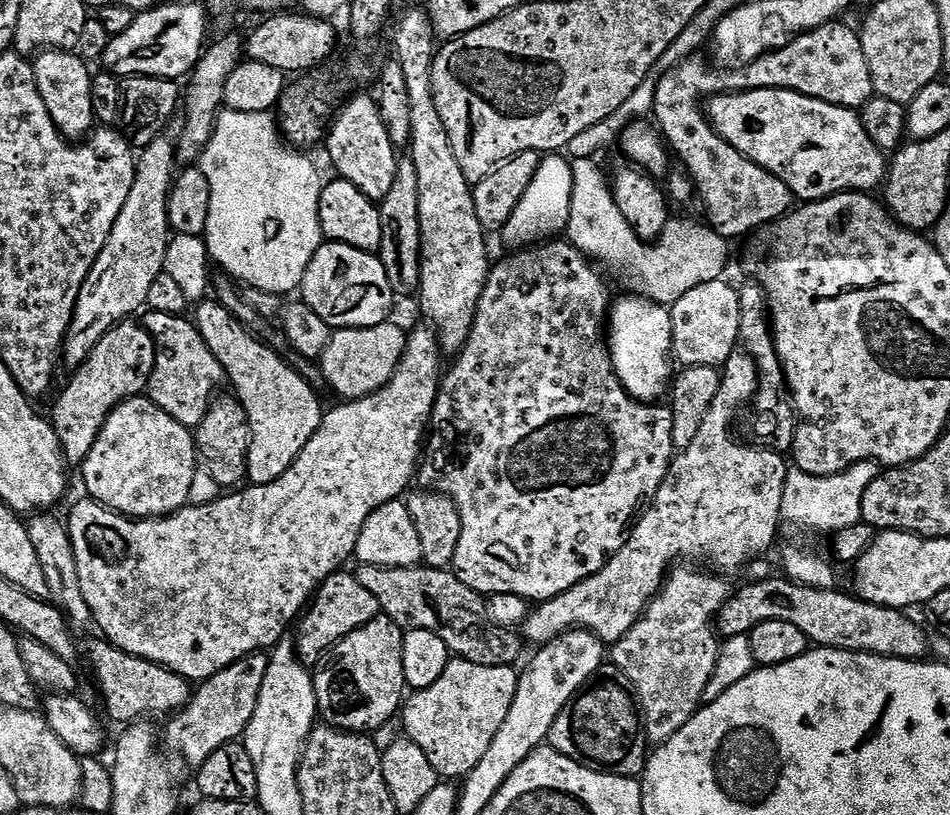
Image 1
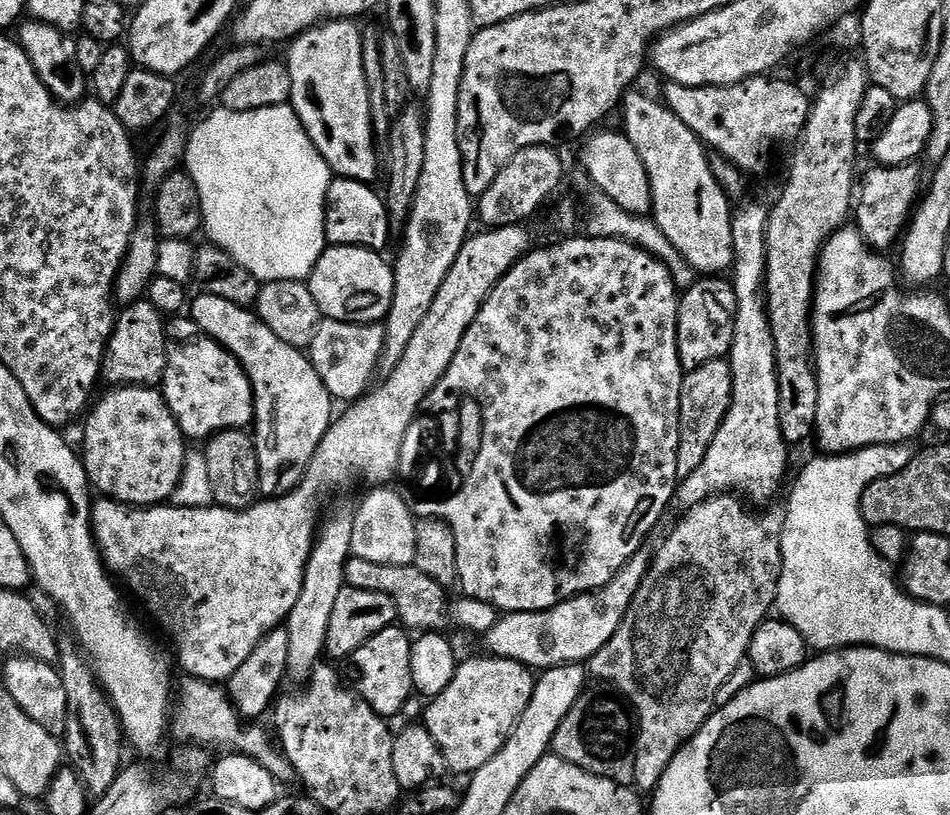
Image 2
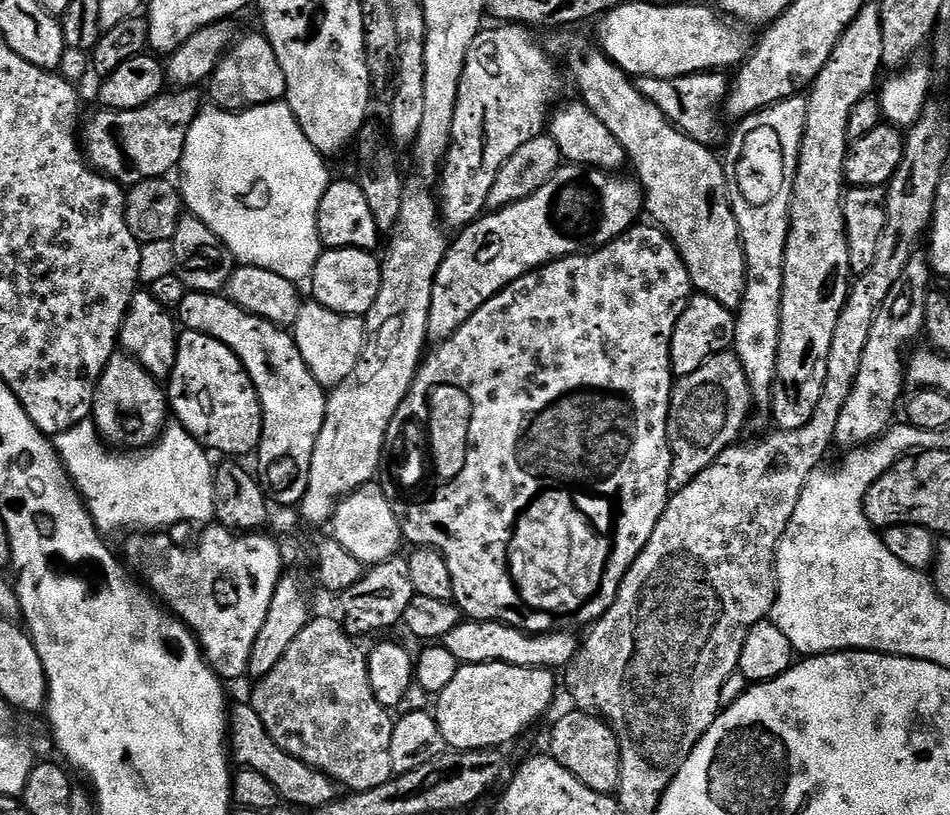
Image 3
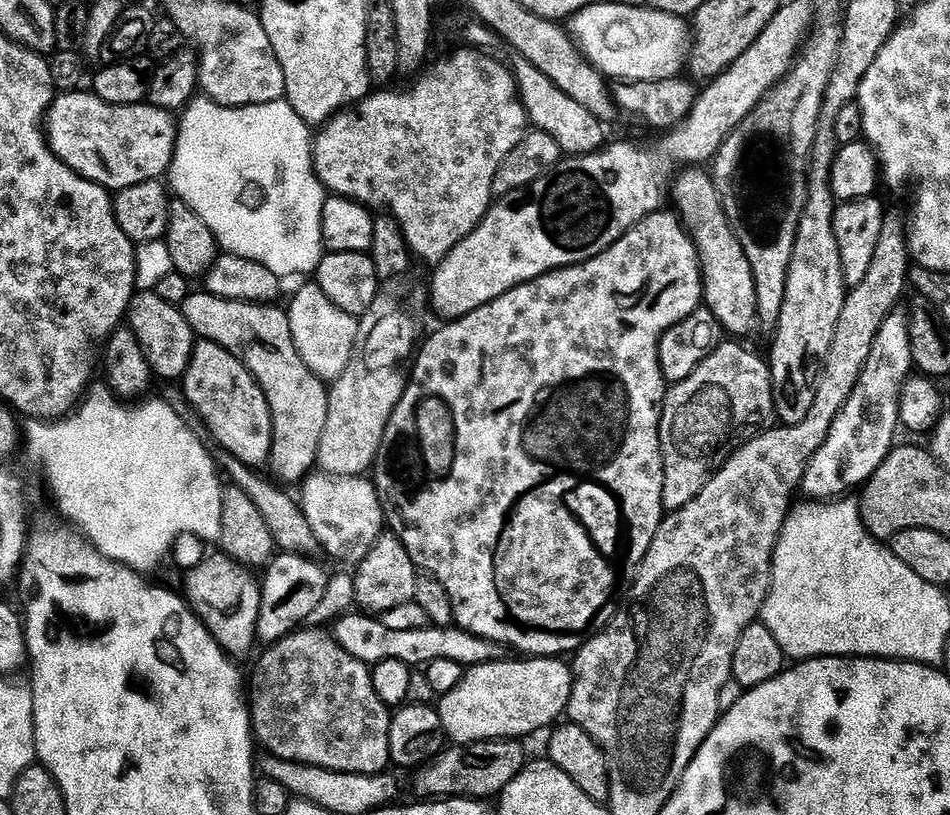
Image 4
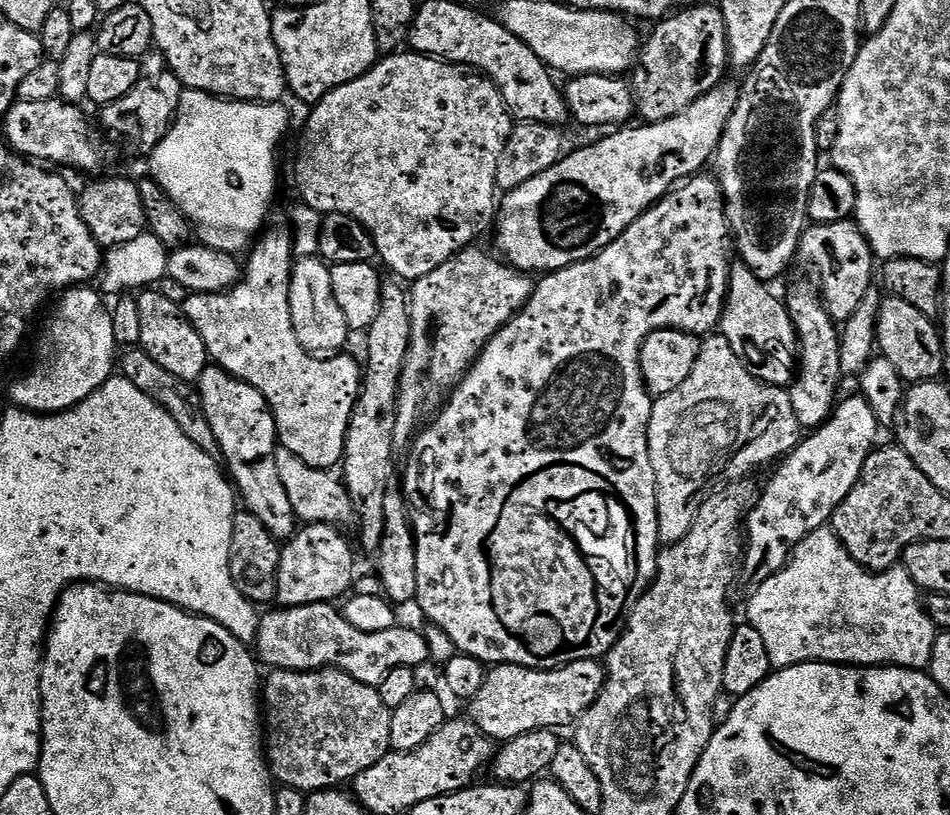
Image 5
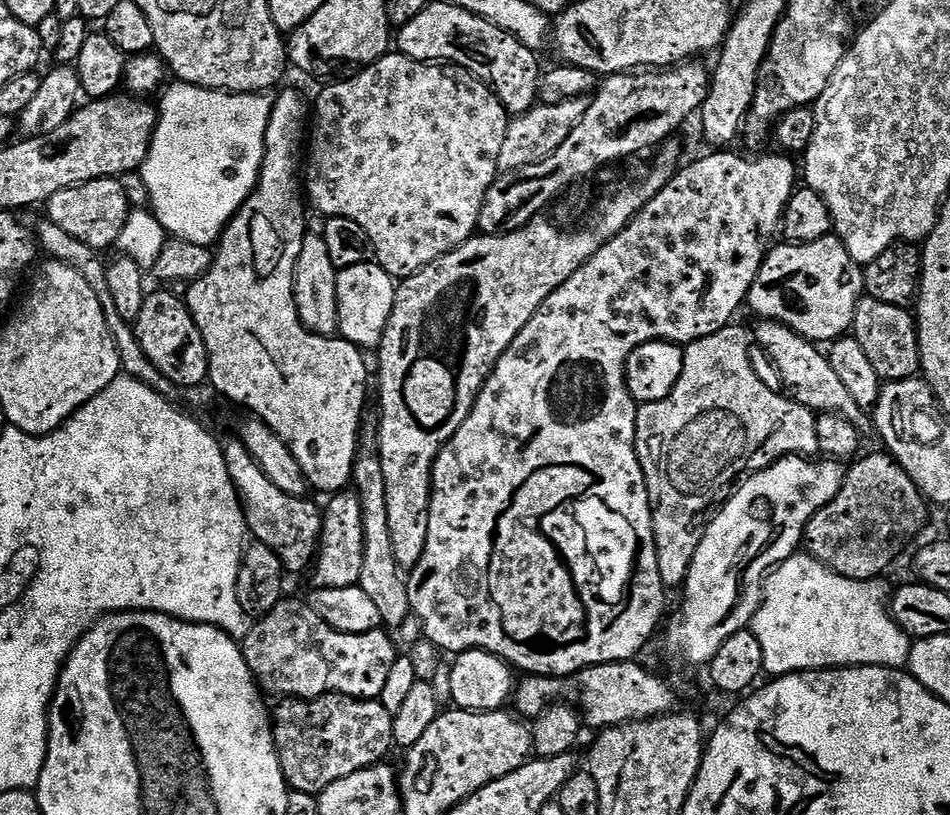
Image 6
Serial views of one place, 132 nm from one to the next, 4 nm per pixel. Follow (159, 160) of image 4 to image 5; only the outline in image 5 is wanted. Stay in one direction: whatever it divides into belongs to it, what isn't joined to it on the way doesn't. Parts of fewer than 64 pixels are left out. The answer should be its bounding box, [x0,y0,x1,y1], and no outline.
[2,98,112,173]

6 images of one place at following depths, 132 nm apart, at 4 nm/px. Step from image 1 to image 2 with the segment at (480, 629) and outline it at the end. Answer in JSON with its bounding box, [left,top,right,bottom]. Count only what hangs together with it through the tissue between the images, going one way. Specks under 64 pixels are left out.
[344,556,450,630]

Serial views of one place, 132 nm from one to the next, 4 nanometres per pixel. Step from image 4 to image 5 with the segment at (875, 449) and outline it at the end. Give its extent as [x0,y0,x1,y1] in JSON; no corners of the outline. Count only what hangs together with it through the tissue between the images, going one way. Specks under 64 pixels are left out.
[742,394,882,582]

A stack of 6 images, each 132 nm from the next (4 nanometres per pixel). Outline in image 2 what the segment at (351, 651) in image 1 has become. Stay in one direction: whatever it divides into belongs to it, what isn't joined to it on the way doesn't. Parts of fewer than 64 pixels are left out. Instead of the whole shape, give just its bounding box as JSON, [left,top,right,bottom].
[350,626,414,718]

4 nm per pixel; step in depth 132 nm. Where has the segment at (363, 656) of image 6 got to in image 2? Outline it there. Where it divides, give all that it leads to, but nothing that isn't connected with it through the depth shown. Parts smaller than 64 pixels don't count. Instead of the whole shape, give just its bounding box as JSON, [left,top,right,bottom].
[482,554,650,670]

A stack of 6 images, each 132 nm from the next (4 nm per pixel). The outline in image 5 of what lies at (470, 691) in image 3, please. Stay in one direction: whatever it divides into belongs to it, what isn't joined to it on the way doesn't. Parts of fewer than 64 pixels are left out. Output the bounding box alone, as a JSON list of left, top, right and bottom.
[467,660,604,742]

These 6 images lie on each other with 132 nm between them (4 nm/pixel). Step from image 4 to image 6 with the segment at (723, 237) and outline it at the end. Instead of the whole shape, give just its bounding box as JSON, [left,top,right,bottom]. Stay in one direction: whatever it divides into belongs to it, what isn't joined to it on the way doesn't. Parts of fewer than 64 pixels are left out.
[754,320,870,433]

